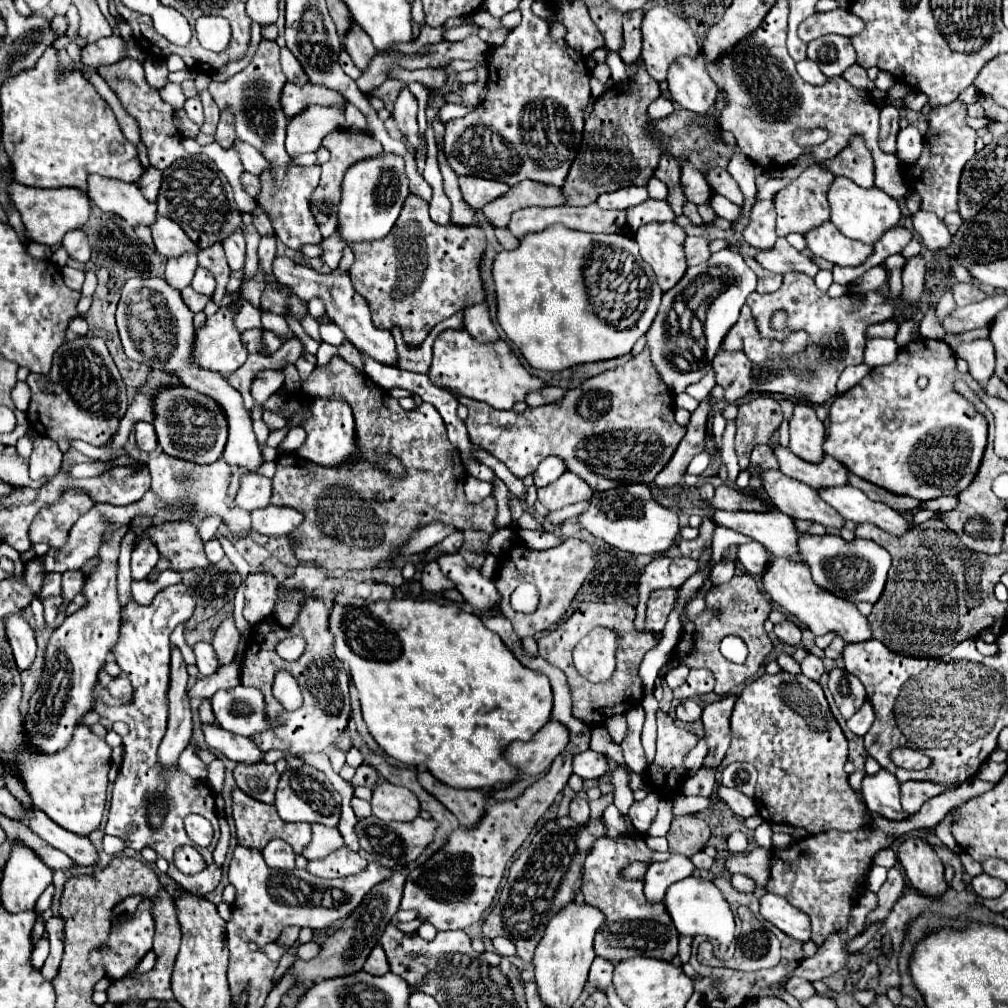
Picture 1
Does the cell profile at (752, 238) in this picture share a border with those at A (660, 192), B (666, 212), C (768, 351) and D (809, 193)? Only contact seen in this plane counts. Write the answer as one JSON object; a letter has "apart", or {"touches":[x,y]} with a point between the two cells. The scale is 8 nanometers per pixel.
{"A":"apart","B":"apart","C":"apart","D":{"touches":[775,217]}}

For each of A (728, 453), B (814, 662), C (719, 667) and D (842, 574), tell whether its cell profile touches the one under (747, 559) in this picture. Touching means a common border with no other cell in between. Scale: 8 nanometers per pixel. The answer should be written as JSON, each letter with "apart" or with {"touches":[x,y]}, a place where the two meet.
{"A":"apart","B":"apart","C":{"touches":[750,574]},"D":"apart"}

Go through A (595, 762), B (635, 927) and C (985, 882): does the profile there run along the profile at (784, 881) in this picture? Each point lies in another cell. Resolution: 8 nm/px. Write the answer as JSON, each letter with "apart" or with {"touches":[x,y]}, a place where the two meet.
{"A":"apart","B":"apart","C":"apart"}

